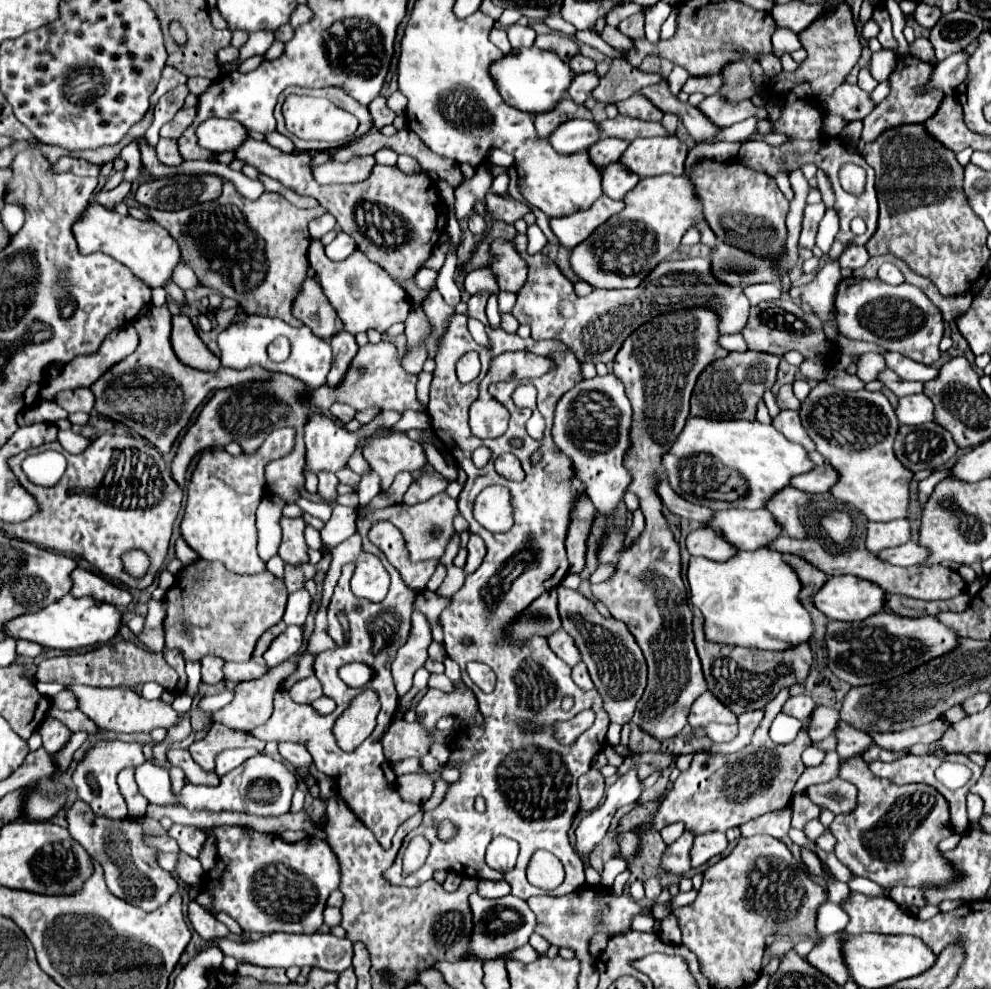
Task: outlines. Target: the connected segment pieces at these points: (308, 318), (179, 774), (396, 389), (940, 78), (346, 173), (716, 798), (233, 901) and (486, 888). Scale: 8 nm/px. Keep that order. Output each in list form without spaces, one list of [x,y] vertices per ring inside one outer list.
[[[308,277],[304,281],[302,293],[294,301],[292,313],[306,327],[310,327],[316,337],[322,337],[326,341],[344,329],[344,325],[336,317],[336,311],[328,305],[328,301],[324,301],[324,293],[314,277]]]
[[[172,767],[169,771],[170,781],[172,781],[172,793],[180,793],[182,787],[186,785],[184,771],[178,767]]]
[[[380,341],[380,345],[366,345],[360,347],[360,353],[356,355],[356,361],[352,361],[352,369],[348,369],[348,377],[344,379],[344,385],[340,389],[328,389],[328,385],[320,389],[312,389],[310,393],[310,403],[328,409],[334,401],[342,401],[352,405],[356,411],[380,405],[384,409],[394,409],[404,413],[406,409],[422,409],[418,399],[416,399],[416,375],[410,375],[402,369],[398,357],[396,357],[396,347],[392,343]]]
[[[960,51],[942,63],[936,63],[932,73],[932,87],[940,87],[944,93],[954,93],[968,75],[968,59],[970,55],[966,51]]]
[[[366,155],[366,157],[354,157],[348,163],[324,163],[320,167],[314,169],[314,179],[320,185],[328,185],[328,183],[356,183],[362,181],[364,177],[368,177],[370,169],[374,167],[374,157]]]
[[[778,695],[764,709],[764,719],[758,725],[752,743],[742,751],[732,755],[710,755],[708,751],[694,755],[690,769],[680,773],[674,781],[672,793],[662,801],[658,813],[648,823],[648,829],[660,831],[666,825],[680,821],[694,835],[704,835],[708,831],[726,833],[728,829],[742,827],[764,813],[788,807],[792,801],[792,789],[804,771],[800,755],[812,741],[804,731],[800,731],[796,741],[788,745],[776,745],[770,741],[768,727],[778,711],[774,703],[778,703]]]
[[[220,825],[204,829],[208,837],[216,837],[216,865],[206,873],[202,891],[212,895],[210,913],[228,913],[244,933],[316,933],[322,927],[322,911],[328,895],[340,885],[340,863],[326,841],[306,837],[296,843],[288,843],[278,835],[258,833],[246,827]]]
[[[480,879],[478,881],[478,895],[486,897],[486,899],[498,899],[510,893],[510,885],[506,881],[486,881]]]

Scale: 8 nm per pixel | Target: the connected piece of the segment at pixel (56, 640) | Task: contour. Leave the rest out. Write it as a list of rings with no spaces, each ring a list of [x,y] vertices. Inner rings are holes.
[[[66,595],[60,601],[40,609],[38,613],[20,615],[4,623],[2,633],[10,639],[26,639],[34,641],[42,647],[54,647],[54,649],[78,649],[88,647],[94,643],[106,643],[110,641],[120,627],[120,609],[108,603],[100,603],[92,597],[72,597]]]

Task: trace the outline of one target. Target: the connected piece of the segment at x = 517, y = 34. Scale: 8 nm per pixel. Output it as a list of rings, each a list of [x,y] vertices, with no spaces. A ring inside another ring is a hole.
[[[516,23],[516,25],[510,25],[506,31],[508,31],[510,45],[512,45],[514,49],[532,47],[532,45],[534,45],[534,29],[532,29],[532,27],[524,27],[524,25]]]

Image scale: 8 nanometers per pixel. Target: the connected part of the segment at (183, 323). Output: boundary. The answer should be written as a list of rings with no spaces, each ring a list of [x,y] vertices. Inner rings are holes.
[[[178,315],[172,319],[172,347],[176,357],[200,371],[218,371],[220,359],[202,343],[190,317]]]

